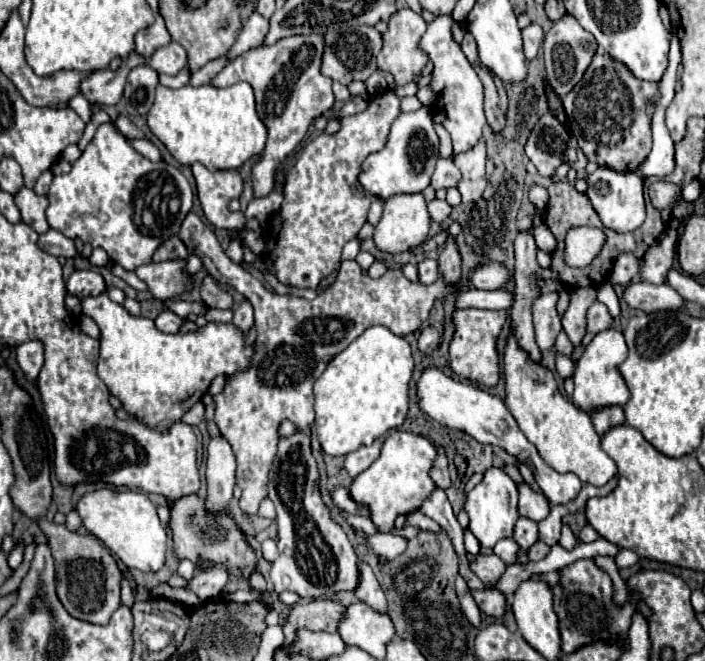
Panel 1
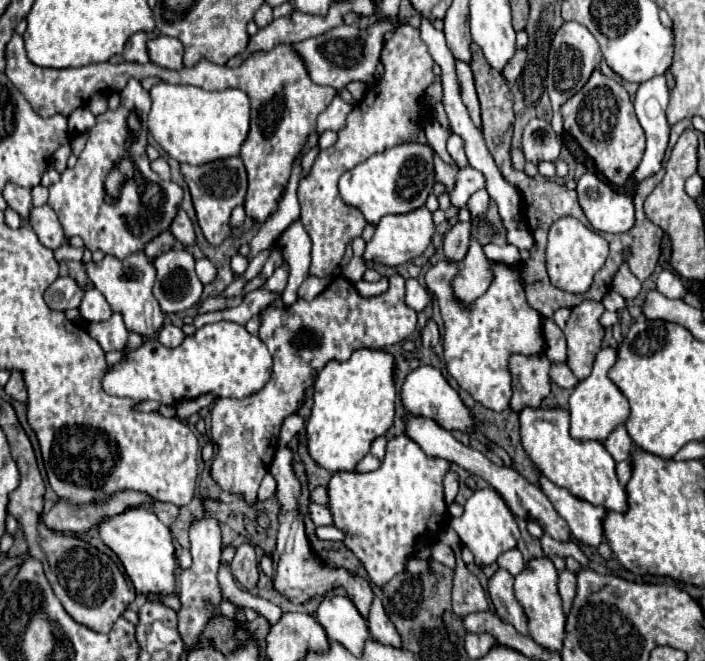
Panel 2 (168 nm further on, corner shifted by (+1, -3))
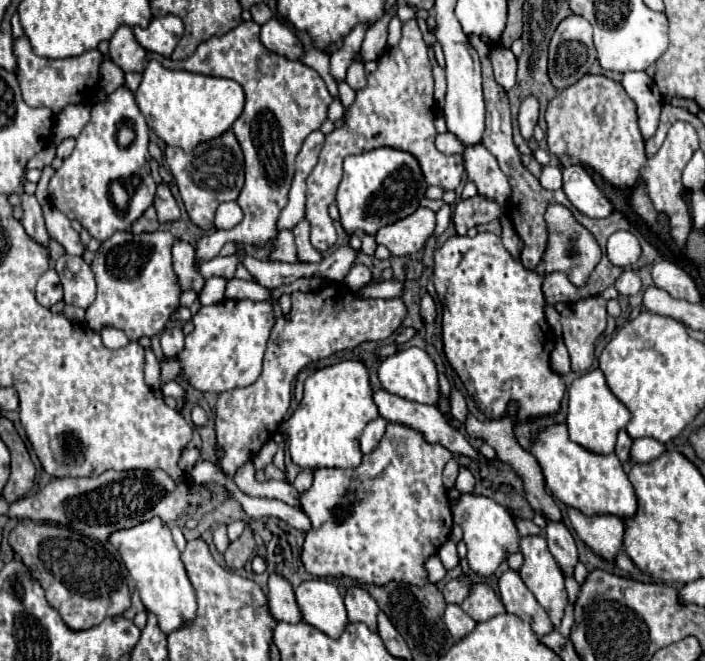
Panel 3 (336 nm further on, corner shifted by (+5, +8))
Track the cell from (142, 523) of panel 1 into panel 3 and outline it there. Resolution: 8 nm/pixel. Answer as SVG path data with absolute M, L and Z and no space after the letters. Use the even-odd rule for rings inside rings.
M153 517L129 529L113 531L109 535L109 541L119 551L129 575L133 577L145 609L157 615L161 631L169 635L173 629L179 629L181 625L185 625L195 617L197 605L195 605L193 585L187 579L187 573L179 559L179 549L171 537L171 531L159 517Z

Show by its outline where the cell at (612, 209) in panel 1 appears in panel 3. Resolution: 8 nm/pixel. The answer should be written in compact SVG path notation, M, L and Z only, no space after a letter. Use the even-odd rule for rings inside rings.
M581 165L563 167L563 191L569 201L591 219L605 219L613 213L611 201L593 183L591 175Z

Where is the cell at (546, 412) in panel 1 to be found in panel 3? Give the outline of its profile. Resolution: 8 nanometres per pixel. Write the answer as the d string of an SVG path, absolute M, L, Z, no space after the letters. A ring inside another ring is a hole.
M555 423L537 431L531 439L531 453L537 457L545 483L553 497L565 505L573 505L585 515L617 515L631 517L637 511L637 499L633 485L629 483L621 461L615 453L601 455L585 449L567 435L565 423Z

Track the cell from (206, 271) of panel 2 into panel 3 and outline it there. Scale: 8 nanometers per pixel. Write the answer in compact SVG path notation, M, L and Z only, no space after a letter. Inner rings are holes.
M239 247L237 253L233 253L233 255L229 255L229 257L217 255L217 257L213 257L213 259L201 261L201 263L199 263L199 273L201 273L205 279L209 279L209 277L213 277L213 275L221 275L221 277L231 279L233 273L235 273L237 261L241 259L241 253L243 253L243 251L245 251L245 249Z

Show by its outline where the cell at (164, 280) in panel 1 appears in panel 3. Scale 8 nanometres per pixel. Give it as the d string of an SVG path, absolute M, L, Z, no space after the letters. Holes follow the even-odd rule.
M175 241L171 253L173 253L173 271L175 271L175 277L177 277L181 291L187 291L193 287L193 291L199 293L205 285L205 279L201 277L201 273L195 267L193 245L189 245L185 241Z

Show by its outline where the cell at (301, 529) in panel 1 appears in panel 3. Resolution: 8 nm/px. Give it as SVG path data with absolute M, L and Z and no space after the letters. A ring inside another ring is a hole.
M349 587L345 593L345 607L351 623L365 623L371 631L377 629L377 603L363 587Z

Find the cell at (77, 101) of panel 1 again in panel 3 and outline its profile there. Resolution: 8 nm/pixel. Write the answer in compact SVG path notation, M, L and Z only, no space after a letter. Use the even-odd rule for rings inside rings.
M79 103L79 105L67 105L55 119L55 133L53 141L59 145L67 137L79 137L81 129L87 125L91 113L91 105Z

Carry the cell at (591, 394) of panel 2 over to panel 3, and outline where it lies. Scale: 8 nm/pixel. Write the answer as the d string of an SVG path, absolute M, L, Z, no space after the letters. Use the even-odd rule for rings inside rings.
M591 369L577 377L569 387L569 411L567 411L567 429L569 437L595 453L613 453L617 431L625 429L629 423L629 409L613 395L601 369Z

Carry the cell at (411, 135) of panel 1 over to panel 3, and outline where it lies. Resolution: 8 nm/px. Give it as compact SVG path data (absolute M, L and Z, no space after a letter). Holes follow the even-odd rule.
M377 147L367 153L347 157L343 161L343 181L337 191L341 225L349 235L355 233L355 229L373 235L381 225L389 225L401 217L411 215L425 197L425 189L427 183L419 161L407 151Z

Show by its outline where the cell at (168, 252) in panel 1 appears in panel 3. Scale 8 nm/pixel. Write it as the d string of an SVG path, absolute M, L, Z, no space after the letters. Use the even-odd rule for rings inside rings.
M149 207L149 209L143 213L143 217L133 223L133 229L131 229L131 231L139 235L139 233L147 233L147 231L157 231L157 229L159 229L157 213L155 213L153 207Z

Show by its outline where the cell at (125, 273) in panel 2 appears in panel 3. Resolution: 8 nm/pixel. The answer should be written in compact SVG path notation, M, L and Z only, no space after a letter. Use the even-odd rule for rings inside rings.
M121 231L115 233L111 239L103 243L103 249L95 255L91 269L97 279L97 299L89 305L87 315L85 315L85 325L93 331L101 331L105 325L117 327L125 331L125 335L135 341L143 335L151 337L161 333L165 329L165 323L169 321L171 313L179 307L179 295L181 291L177 289L177 279L173 277L173 267L171 267L171 245L173 245L173 235L169 231L157 231L157 233L141 233L135 235L131 231ZM111 251L111 275L107 271L107 253Z

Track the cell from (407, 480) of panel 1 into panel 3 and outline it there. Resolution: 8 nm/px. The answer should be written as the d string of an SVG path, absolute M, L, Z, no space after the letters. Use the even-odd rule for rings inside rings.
M389 423L377 449L363 459L359 467L315 469L311 489L301 495L301 509L313 523L313 529L305 533L301 553L305 569L317 577L347 575L359 583L385 585L385 581L395 579L425 585L427 573L423 569L423 561L437 553L441 543L449 537L453 525L447 489L441 483L443 467L451 457L451 451L441 445L427 443L415 429Z

